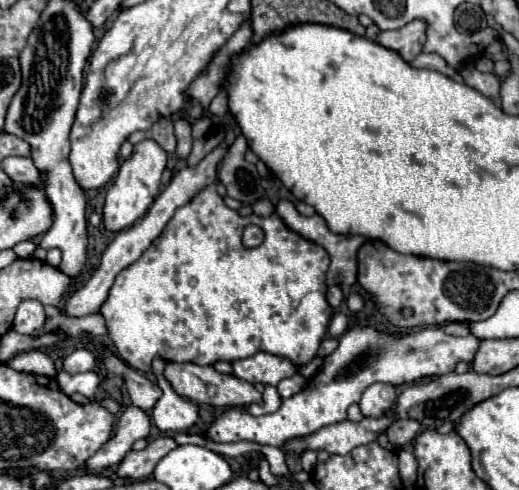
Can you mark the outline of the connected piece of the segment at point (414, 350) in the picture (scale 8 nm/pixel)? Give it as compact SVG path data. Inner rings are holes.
M354 324L338 338L338 348L324 358L322 370L312 376L306 384L306 388L290 398L282 398L282 404L276 412L264 414L264 416L252 416L246 412L246 408L230 408L206 428L204 436L212 442L258 442L268 446L284 446L286 442L294 438L306 438L326 424L342 422L346 420L346 412L350 404L356 404L362 396L362 392L374 384L410 384L422 378L440 376L454 372L458 362L470 362L474 358L474 352L478 350L480 340L472 334L466 338L444 334L436 326L418 328L402 338L394 338L388 332L376 330L372 326L360 326Z

